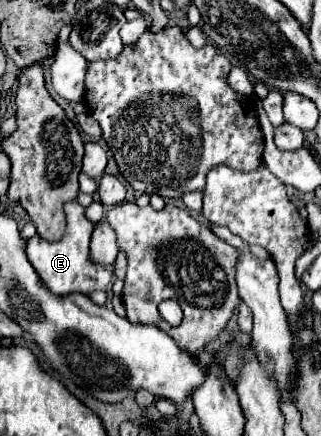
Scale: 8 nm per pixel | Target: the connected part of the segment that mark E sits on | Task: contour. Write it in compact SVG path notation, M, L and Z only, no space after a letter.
M71 200L65 206L65 216L67 216L67 228L65 228L65 236L59 242L45 242L37 234L31 240L27 240L25 252L27 252L31 266L35 268L39 278L45 282L45 286L53 294L59 294L59 296L73 294L73 292L91 294L95 290L107 290L113 284L115 264L101 266L101 264L95 264L91 260L89 238L91 238L91 232L93 232L93 224L87 220L85 208L77 200Z

